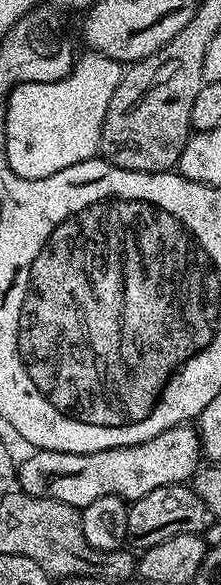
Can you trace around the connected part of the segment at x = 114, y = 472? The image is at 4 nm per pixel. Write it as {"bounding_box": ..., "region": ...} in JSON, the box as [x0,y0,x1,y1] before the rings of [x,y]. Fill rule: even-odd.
{"bounding_box":[17,423,203,509],"region":[[[182,423],[179,427],[165,429],[161,433],[157,433],[157,437],[144,443],[128,447],[114,447],[108,451],[98,451],[88,455],[38,449],[32,450],[30,453],[32,455],[24,463],[20,462],[17,467],[17,483],[21,490],[26,495],[45,497],[53,501],[61,501],[70,507],[82,509],[93,501],[97,501],[97,497],[116,495],[122,499],[134,501],[145,497],[145,493],[153,493],[153,489],[186,484],[195,478],[195,473],[201,466],[203,451],[198,430],[191,423]]]}

